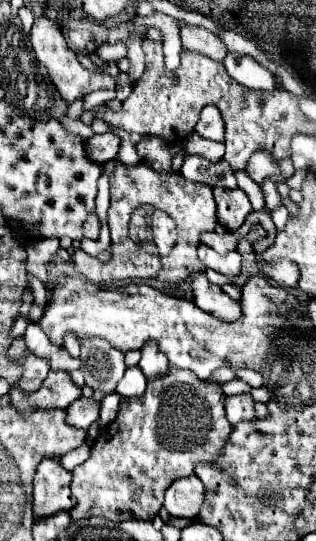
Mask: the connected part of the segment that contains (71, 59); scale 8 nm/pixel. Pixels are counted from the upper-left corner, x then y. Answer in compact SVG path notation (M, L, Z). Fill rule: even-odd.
M47 16L35 18L35 24L33 24L31 34L29 34L29 40L31 40L31 46L35 50L37 60L47 68L47 74L49 74L51 82L57 86L57 90L59 90L59 94L61 94L63 100L73 102L75 98L83 98L83 96L87 96L87 94L91 94L95 90L115 88L115 78L111 78L105 72L95 72L95 70L91 72L91 70L83 68L77 62L75 52L67 46L67 40L63 36L63 30L61 30L61 26L55 20L49 20Z

